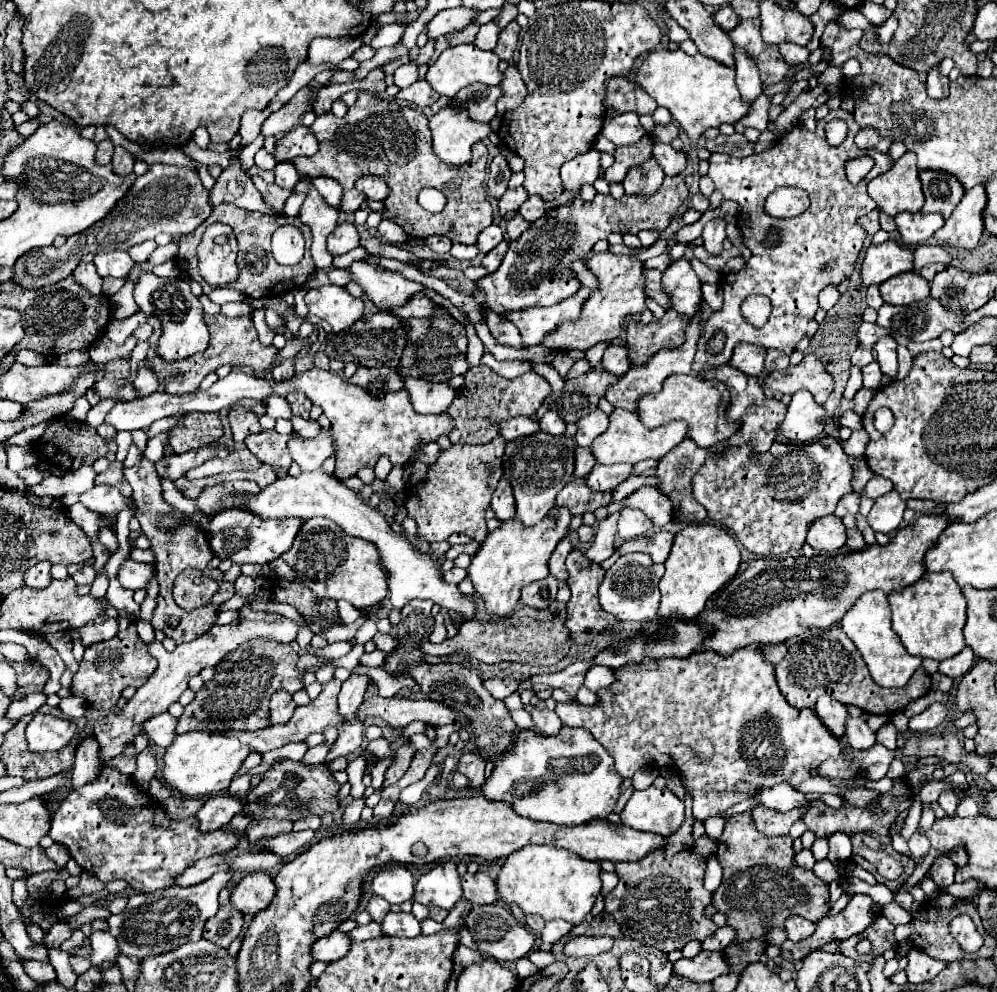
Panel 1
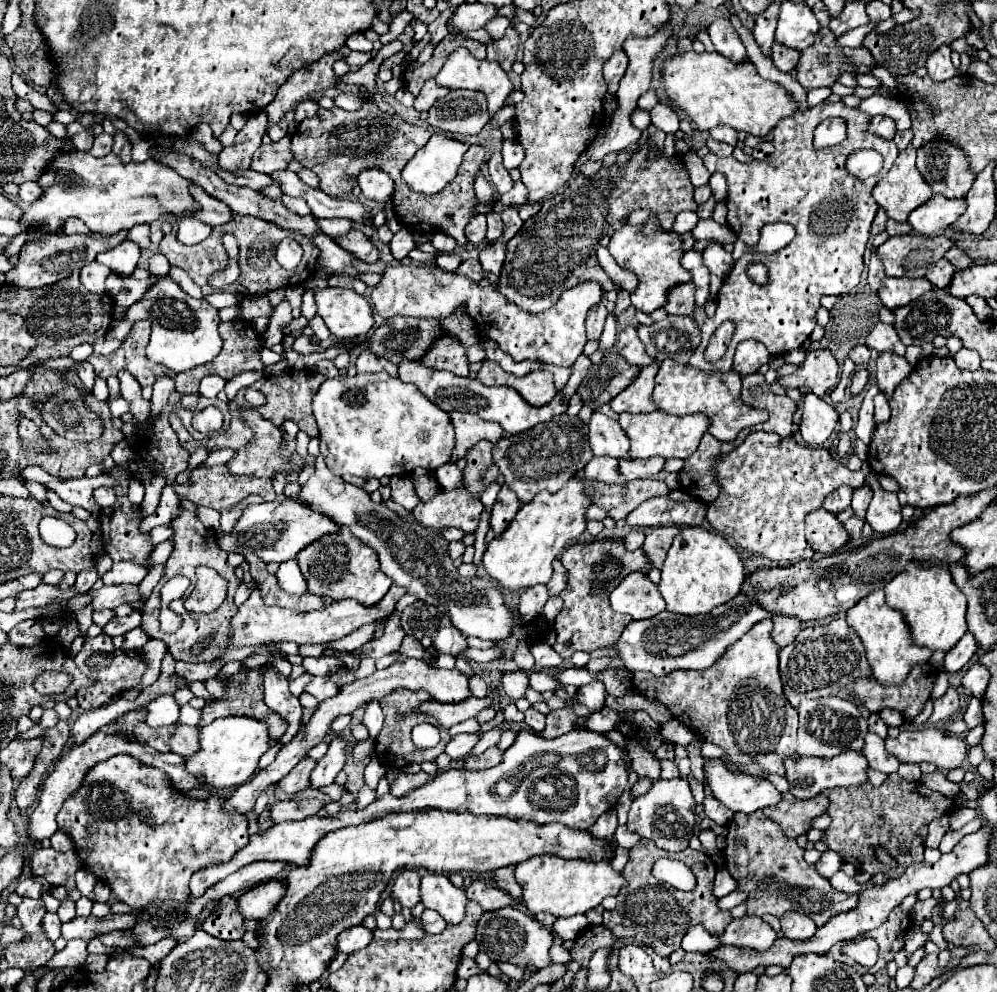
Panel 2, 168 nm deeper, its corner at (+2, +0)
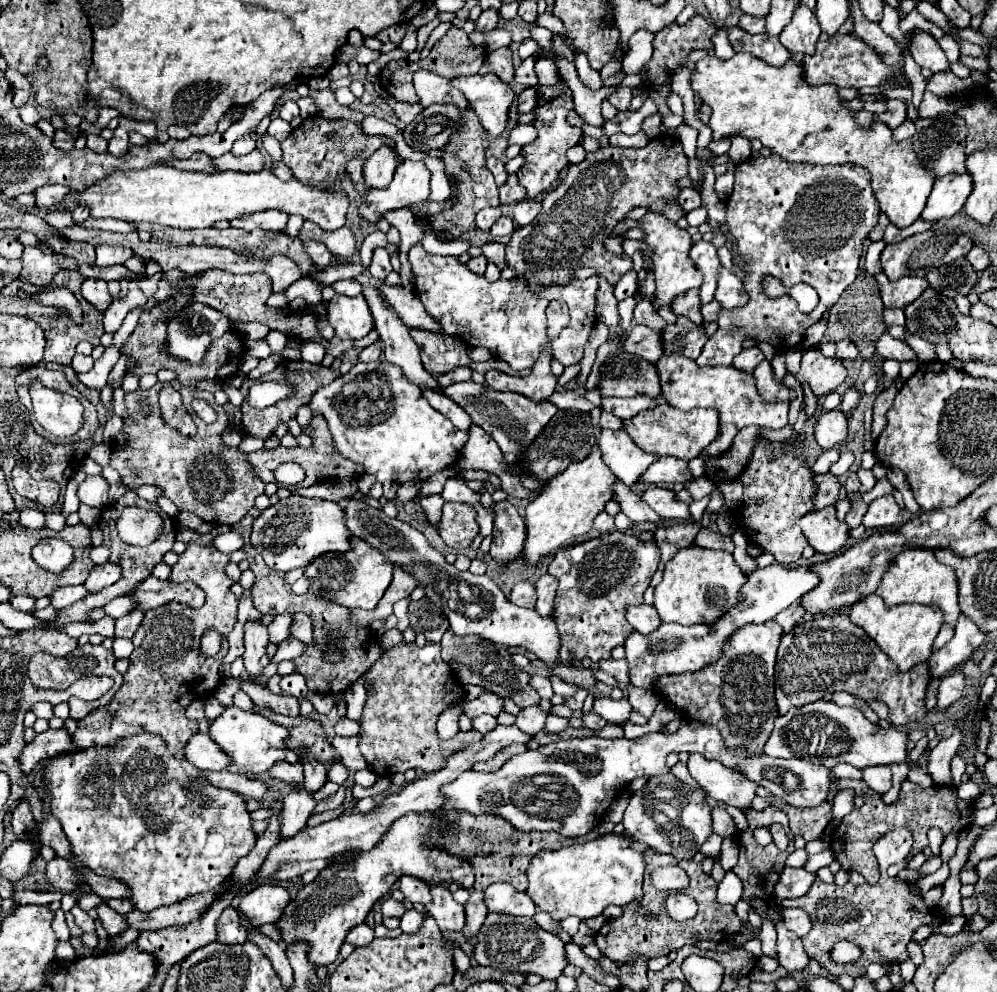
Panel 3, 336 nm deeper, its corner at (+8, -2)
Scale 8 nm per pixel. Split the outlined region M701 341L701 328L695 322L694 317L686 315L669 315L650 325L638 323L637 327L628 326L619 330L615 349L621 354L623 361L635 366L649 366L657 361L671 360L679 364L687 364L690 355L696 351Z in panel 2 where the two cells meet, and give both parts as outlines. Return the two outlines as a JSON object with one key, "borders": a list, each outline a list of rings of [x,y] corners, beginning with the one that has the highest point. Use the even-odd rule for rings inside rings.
{"borders":[[[[669,315],[664,320],[650,325],[638,323],[636,330],[638,338],[643,342],[646,354],[658,363],[671,360],[679,364],[687,364],[690,355],[696,351],[701,341],[701,328],[695,322],[694,317],[686,315]]],[[[633,326],[618,331],[615,349],[621,354],[623,361],[631,365],[644,367],[655,361],[646,354],[643,342],[638,338],[636,327]]]]}

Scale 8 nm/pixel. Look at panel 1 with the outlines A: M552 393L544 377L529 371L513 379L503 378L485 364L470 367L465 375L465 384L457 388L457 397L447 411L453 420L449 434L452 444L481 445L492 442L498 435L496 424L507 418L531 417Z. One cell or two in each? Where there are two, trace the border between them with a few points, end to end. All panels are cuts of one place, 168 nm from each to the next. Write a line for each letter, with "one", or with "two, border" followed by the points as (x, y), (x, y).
A: one

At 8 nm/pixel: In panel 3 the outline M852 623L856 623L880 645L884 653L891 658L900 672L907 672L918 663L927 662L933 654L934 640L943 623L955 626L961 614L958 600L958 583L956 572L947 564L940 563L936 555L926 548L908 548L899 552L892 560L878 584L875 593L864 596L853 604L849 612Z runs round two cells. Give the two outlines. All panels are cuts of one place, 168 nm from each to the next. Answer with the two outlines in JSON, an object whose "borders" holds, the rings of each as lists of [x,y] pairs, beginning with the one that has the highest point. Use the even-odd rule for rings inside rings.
{"borders":[[[[908,548],[899,552],[884,572],[875,594],[880,596],[886,606],[901,604],[937,606],[944,614],[945,623],[953,626],[961,614],[956,572],[947,564],[940,563],[934,552],[926,548]]],[[[875,593],[858,600],[849,613],[850,621],[860,626],[872,640],[876,641],[876,644],[880,645],[884,653],[895,662],[900,672],[910,671],[916,664],[930,659],[934,640],[945,623],[944,614],[937,606],[921,604],[886,606]]]]}

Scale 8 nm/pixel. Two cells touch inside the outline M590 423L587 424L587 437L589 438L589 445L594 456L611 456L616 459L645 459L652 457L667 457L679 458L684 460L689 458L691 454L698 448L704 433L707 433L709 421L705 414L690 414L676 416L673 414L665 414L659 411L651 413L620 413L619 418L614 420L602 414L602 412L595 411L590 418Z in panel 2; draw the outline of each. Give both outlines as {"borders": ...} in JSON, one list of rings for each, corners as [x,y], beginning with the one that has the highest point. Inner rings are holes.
{"borders":[[[[595,411],[590,418],[590,423],[587,424],[587,437],[589,438],[589,445],[594,456],[611,456],[616,459],[625,458],[630,459],[627,451],[630,449],[629,438],[626,437],[621,426],[617,420],[608,418],[602,412]]],[[[659,411],[651,413],[620,413],[617,419],[626,437],[629,438],[630,449],[627,451],[630,459],[645,459],[652,457],[679,458],[684,460],[698,448],[704,433],[707,433],[709,421],[705,414],[690,414],[676,416]]]]}

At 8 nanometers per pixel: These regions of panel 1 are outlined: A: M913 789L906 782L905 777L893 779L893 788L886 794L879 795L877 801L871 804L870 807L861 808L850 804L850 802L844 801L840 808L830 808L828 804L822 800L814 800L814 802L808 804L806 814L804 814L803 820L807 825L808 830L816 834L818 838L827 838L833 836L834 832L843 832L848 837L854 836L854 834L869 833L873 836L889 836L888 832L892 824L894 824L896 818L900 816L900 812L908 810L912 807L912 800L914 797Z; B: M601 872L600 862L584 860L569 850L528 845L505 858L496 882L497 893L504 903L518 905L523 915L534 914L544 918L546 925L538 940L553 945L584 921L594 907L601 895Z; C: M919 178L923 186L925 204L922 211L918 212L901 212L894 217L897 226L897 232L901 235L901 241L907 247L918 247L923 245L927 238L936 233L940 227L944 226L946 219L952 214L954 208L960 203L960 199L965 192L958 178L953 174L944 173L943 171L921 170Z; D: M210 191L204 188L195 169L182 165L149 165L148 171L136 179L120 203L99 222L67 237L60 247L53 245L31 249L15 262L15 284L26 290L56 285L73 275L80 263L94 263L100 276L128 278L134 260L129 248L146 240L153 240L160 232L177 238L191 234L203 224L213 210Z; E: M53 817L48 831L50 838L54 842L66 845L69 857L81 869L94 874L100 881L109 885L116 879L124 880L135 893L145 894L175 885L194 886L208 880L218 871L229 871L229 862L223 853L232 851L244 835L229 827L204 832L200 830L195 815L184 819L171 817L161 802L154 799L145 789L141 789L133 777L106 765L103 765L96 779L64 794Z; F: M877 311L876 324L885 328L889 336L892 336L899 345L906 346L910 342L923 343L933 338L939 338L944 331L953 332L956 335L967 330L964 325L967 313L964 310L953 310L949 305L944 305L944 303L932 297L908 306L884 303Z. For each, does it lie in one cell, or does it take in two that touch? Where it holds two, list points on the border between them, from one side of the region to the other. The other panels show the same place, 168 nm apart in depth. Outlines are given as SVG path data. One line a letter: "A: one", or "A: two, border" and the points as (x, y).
A: one
B: two, border (546, 921), (561, 918), (574, 925)
C: two, border (920, 211), (936, 211), (945, 219)
D: two, border (128, 251), (126, 249), (115, 249), (98, 253), (92, 259), (93, 262)
E: two, border (222, 855), (215, 854), (198, 859), (175, 879), (176, 884)
F: one

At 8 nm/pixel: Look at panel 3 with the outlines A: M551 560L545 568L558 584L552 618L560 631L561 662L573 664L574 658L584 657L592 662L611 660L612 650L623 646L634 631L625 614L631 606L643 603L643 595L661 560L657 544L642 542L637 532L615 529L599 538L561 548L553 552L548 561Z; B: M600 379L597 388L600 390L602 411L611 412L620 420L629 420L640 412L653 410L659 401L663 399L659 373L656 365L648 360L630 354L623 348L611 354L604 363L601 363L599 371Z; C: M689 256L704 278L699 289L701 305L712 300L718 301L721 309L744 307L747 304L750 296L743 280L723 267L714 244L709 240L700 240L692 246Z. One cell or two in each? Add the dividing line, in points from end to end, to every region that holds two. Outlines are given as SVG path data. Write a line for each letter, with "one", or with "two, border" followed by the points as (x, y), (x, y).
A: one
B: two, border (603, 399), (609, 395), (626, 397), (645, 394), (649, 398), (658, 401)
C: two, border (722, 266), (717, 275), (713, 296), (715, 299)

